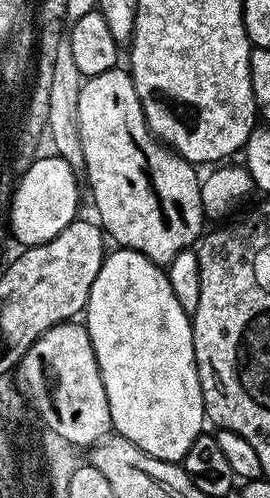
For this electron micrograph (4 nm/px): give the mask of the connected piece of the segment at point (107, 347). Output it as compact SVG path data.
M117 247L114 250L114 253L112 250L106 256L105 261L99 267L99 275L95 275L95 283L91 283L89 303L86 305L83 314L83 321L88 328L89 338L93 344L97 362L99 363L103 387L107 391L107 403L111 407L113 429L120 436L125 437L131 443L135 443L135 447L147 451L147 455L155 455L164 461L181 463L184 462L191 443L195 443L195 439L203 432L207 425L205 404L203 403L203 395L199 387L199 375L197 374L195 351L193 350L193 326L191 324L191 317L190 314L183 311L183 307L179 307L179 299L175 299L175 291L171 291L168 272L162 266L156 265L151 259L147 259L143 254L134 249Z

